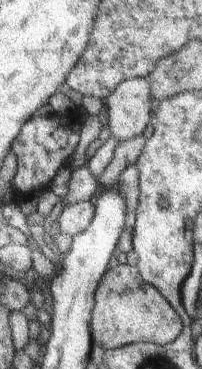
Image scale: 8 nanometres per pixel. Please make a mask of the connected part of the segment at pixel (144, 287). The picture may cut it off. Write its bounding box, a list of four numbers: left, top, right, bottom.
[92,263,184,350]

